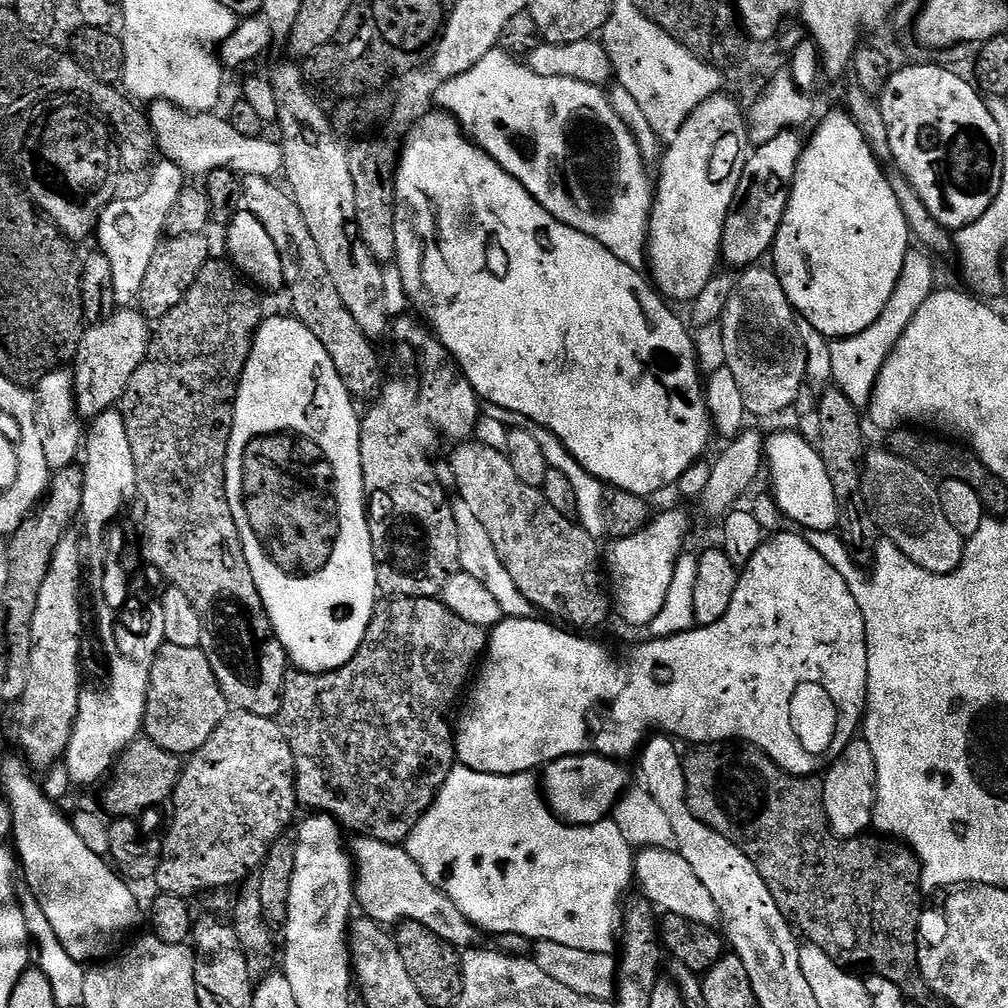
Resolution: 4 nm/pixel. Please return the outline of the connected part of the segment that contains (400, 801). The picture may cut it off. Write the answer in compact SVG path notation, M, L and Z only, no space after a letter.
M392 598L388 605L377 607L372 615L364 641L360 649L341 668L334 672L302 672L289 671L284 680L284 701L280 707L278 723L284 730L284 737L288 739L290 750L294 754L296 763L296 799L301 805L310 808L313 813L324 813L332 816L337 823L352 834L369 836L387 844L403 845L414 830L420 817L427 812L428 807L436 798L437 792L444 785L444 779L454 767L456 750L454 747L454 728L448 724L448 715L452 712L452 703L460 691L465 691L470 677L478 664L478 657L485 647L486 640L482 629L466 622L466 618L458 618L443 601L438 598Z

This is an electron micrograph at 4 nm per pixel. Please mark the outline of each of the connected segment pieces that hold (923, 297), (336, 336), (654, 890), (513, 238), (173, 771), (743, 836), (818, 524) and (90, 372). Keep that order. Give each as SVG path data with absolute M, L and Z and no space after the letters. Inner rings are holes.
M910 250L906 254L902 274L894 286L894 294L890 294L890 302L886 302L886 310L882 310L882 314L878 314L876 321L866 326L866 330L853 336L833 339L830 343L820 331L814 330L808 320L799 321L799 336L807 354L805 379L810 388L812 386L820 390L832 383L842 394L846 394L846 398L850 398L857 410L867 409L871 405L872 391L876 388L882 366L896 349L896 343L910 326L914 314L918 314L920 307L930 299L937 287L936 272L932 269L933 257L917 251ZM831 376L832 381L829 381Z
M246 176L242 183L243 207L254 214L254 218L258 218L262 226L266 226L270 242L278 246L284 282L287 291L292 291L291 311L295 319L302 321L312 331L314 338L318 338L318 342L326 346L326 354L330 354L334 370L338 370L338 378L342 378L353 397L375 397L381 389L379 390L380 364L372 349L373 341L365 336L358 322L354 322L354 314L346 310L342 298L338 298L338 290L334 290L334 282L330 282L326 262L322 262L322 254L318 254L318 242L314 242L314 237L310 235L306 218L302 218L302 210L298 210L291 195L281 185L280 189L269 177Z
M661 848L639 849L634 856L634 880L637 885L640 883L640 888L644 891L641 892L643 899L647 900L653 909L694 922L713 923L716 909L709 898L709 892L678 851Z
M443 110L429 111L408 133L404 152L402 148L394 169L398 209L396 251L400 280L404 283L409 298L424 311L423 319L430 325L436 339L444 343L444 349L459 364L464 377L472 383L476 395L481 401L524 415L528 422L537 423L552 431L564 443L570 456L594 479L605 485L630 490L645 498L651 497L651 492L671 489L682 473L705 455L708 430L710 432L705 385L702 383L694 336L689 325L684 325L668 309L669 301L647 279L644 281L637 269L626 266L626 262L606 250L606 246L602 246L602 242L594 237L553 218L513 176L500 168L483 148L465 135L455 116Z
M147 738L133 741L124 752L121 752L103 785L103 811L112 818L136 818L139 817L139 812L144 812L147 808L156 808L167 800L169 803L173 799L181 771L181 757L162 750L162 746Z
M717 742L697 747L683 757L683 764L689 809L702 823L725 835L753 860L778 909L805 941L817 944L836 964L861 964L865 973L894 982L909 999L929 995L928 984L920 974L916 944L921 867L911 848L884 838L840 839L829 828L821 785L815 779L783 772L762 751Z
M776 432L767 437L764 446L766 468L772 471L771 495L785 517L808 532L832 532L839 525L834 486L819 451L799 432Z
M121 307L105 320L101 320L99 324L94 324L85 331L84 335L80 337L80 343L76 345L74 353L76 368L74 367L72 372L72 389L76 395L76 415L80 417L81 421L91 422L97 416L115 409L119 405L130 378L136 373L138 366L142 366L142 362L146 358L149 343L149 321L131 307Z

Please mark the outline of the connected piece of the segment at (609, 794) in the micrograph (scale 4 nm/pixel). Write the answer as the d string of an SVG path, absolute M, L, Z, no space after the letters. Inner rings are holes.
M595 754L564 756L561 760L552 761L542 772L542 792L548 807L563 823L573 826L597 824L600 820L609 819L630 784L620 764L623 763L613 757Z

